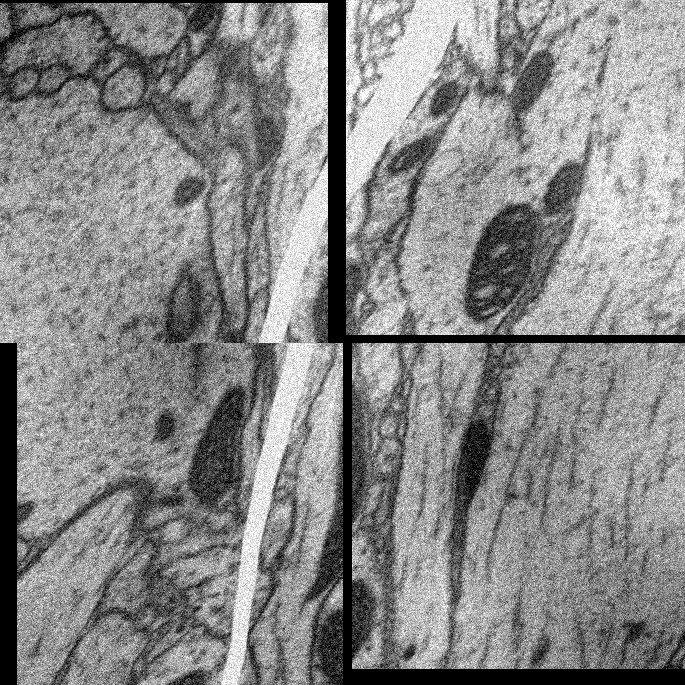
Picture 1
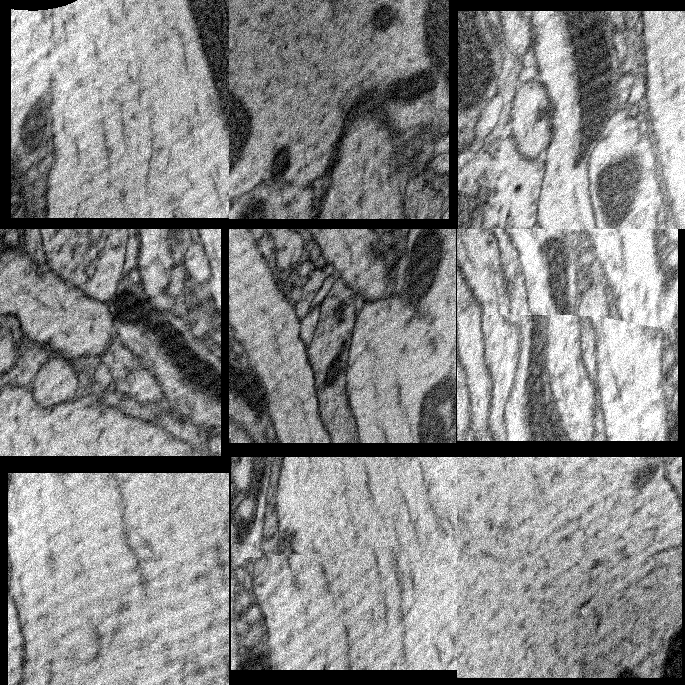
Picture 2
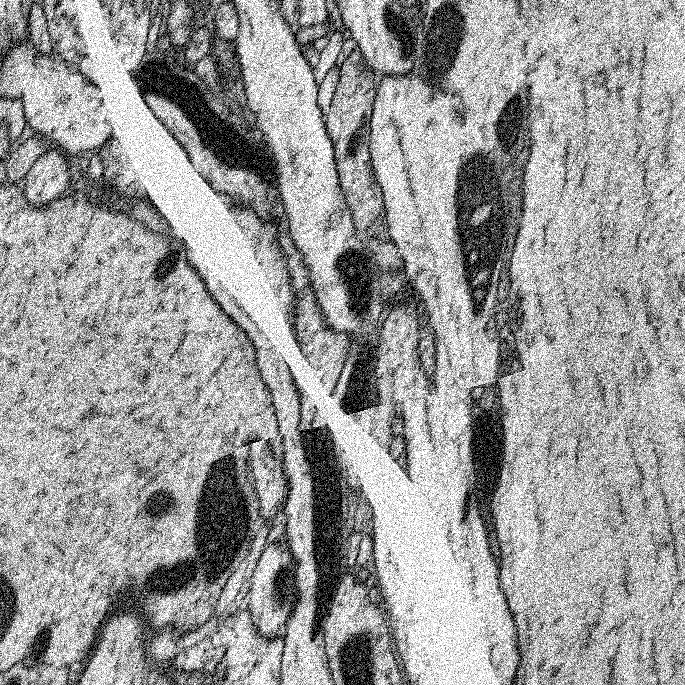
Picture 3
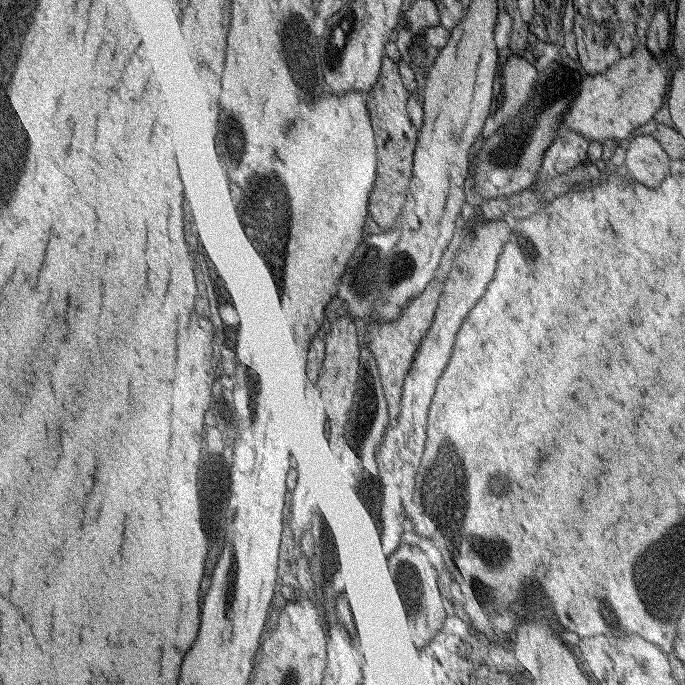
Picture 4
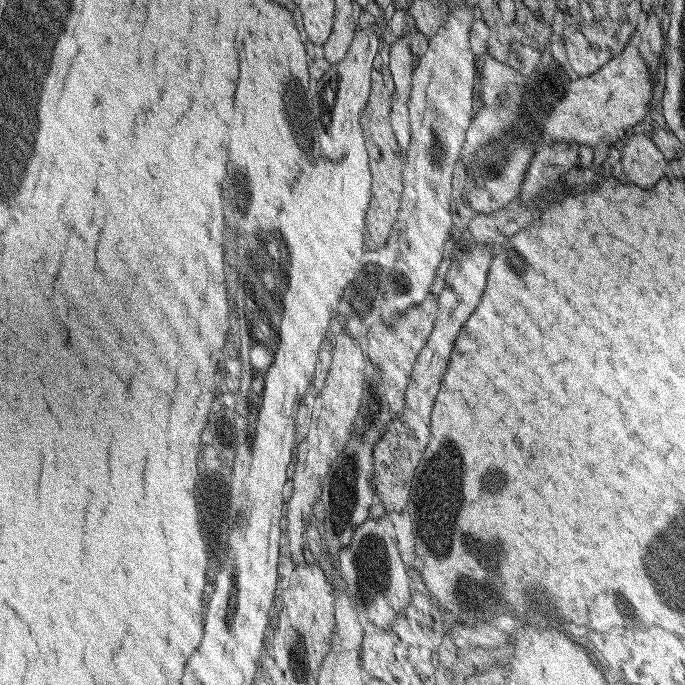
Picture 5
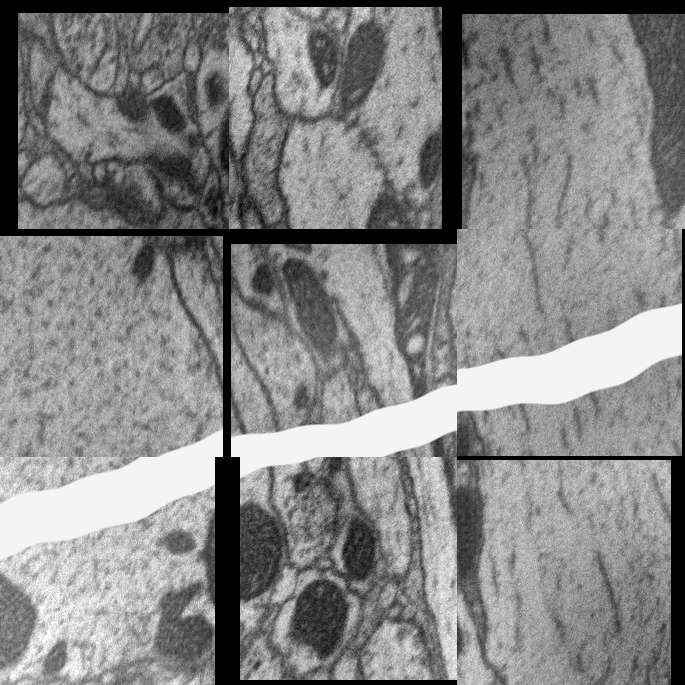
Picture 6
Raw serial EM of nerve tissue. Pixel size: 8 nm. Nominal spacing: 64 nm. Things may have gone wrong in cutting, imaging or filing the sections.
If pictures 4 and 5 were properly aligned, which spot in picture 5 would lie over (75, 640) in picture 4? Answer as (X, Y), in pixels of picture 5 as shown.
(75, 645)

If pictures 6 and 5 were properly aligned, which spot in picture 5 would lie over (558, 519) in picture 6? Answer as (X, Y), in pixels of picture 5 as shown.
(122, 518)

